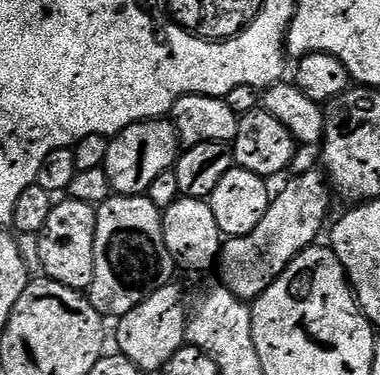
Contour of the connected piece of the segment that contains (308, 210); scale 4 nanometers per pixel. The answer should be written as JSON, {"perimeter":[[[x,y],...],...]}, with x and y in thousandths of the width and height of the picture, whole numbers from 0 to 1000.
{"perimeter":[[[805,453],[779,467],[734,517],[729,509],[713,525],[695,587],[684,587],[684,597],[674,597],[653,629],[603,637],[587,653],[579,669],[582,749],[624,792],[639,800],[687,792],[792,667],[839,643],[837,621],[847,600],[853,613],[858,579],[868,571],[874,496],[861,467],[837,453]]]}

